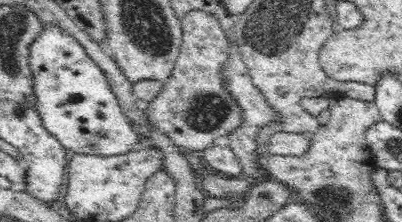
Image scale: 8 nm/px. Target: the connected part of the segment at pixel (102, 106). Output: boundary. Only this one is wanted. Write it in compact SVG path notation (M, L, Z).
M45 21L28 55L34 77L35 107L45 131L75 154L102 157L129 154L138 148L139 136L125 116L109 78L79 45L79 40L59 24L61 21Z

